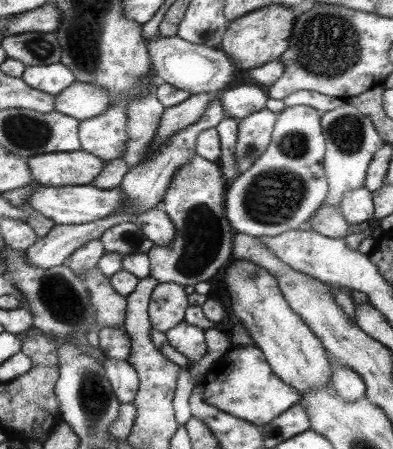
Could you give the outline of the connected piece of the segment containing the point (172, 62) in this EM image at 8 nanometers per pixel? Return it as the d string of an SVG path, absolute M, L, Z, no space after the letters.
M155 33L146 42L146 50L150 57L152 72L158 82L167 83L179 90L185 90L190 95L209 93L213 97L216 92L225 88L236 69L219 48L205 47L201 44L190 44L181 40L176 34L173 36L159 36Z

